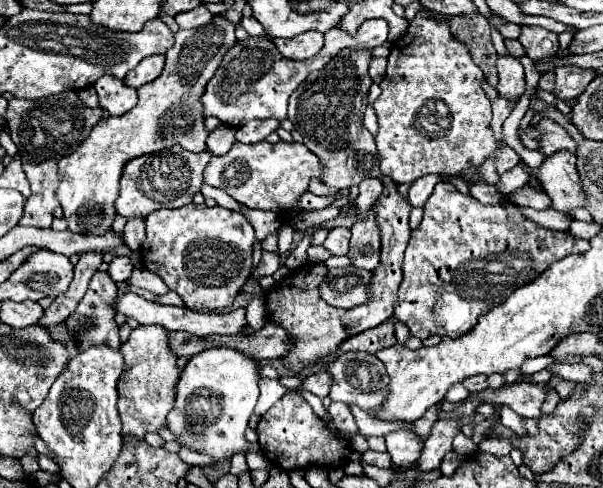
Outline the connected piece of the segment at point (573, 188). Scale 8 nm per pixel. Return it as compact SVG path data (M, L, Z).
M558 151L558 153L554 153L552 157L548 157L542 167L533 169L526 165L526 169L530 169L530 173L540 179L542 189L544 189L544 191L550 195L550 199L552 199L552 209L570 213L572 209L586 205L586 193L582 191L582 181L580 181L578 171L576 171L576 157L574 157L572 153L568 153L568 151Z

